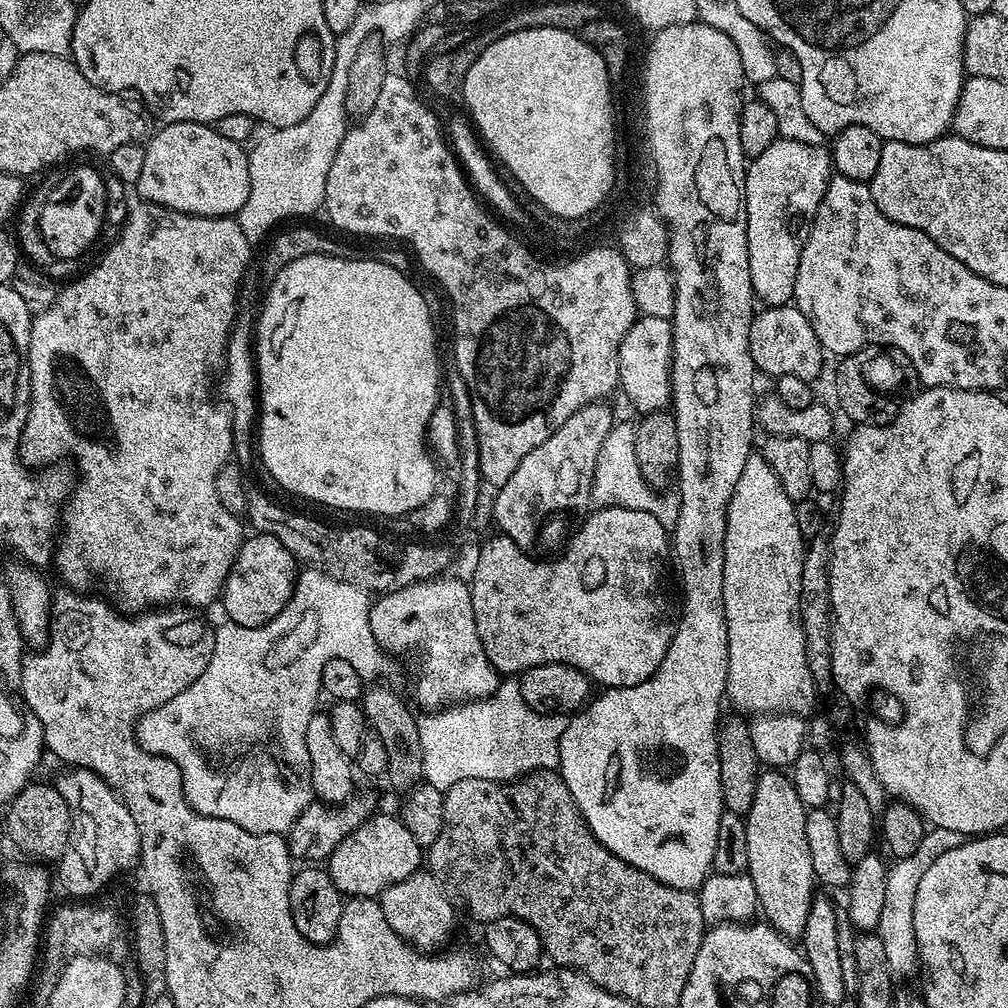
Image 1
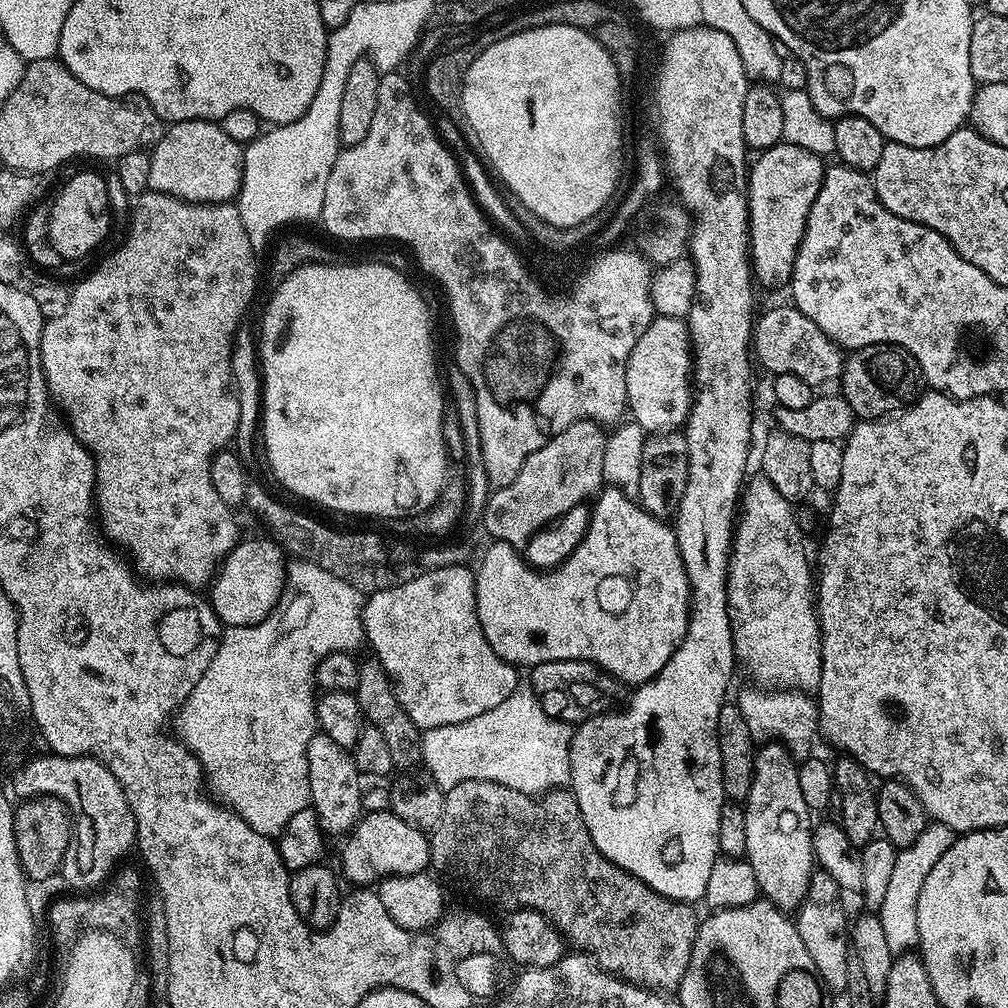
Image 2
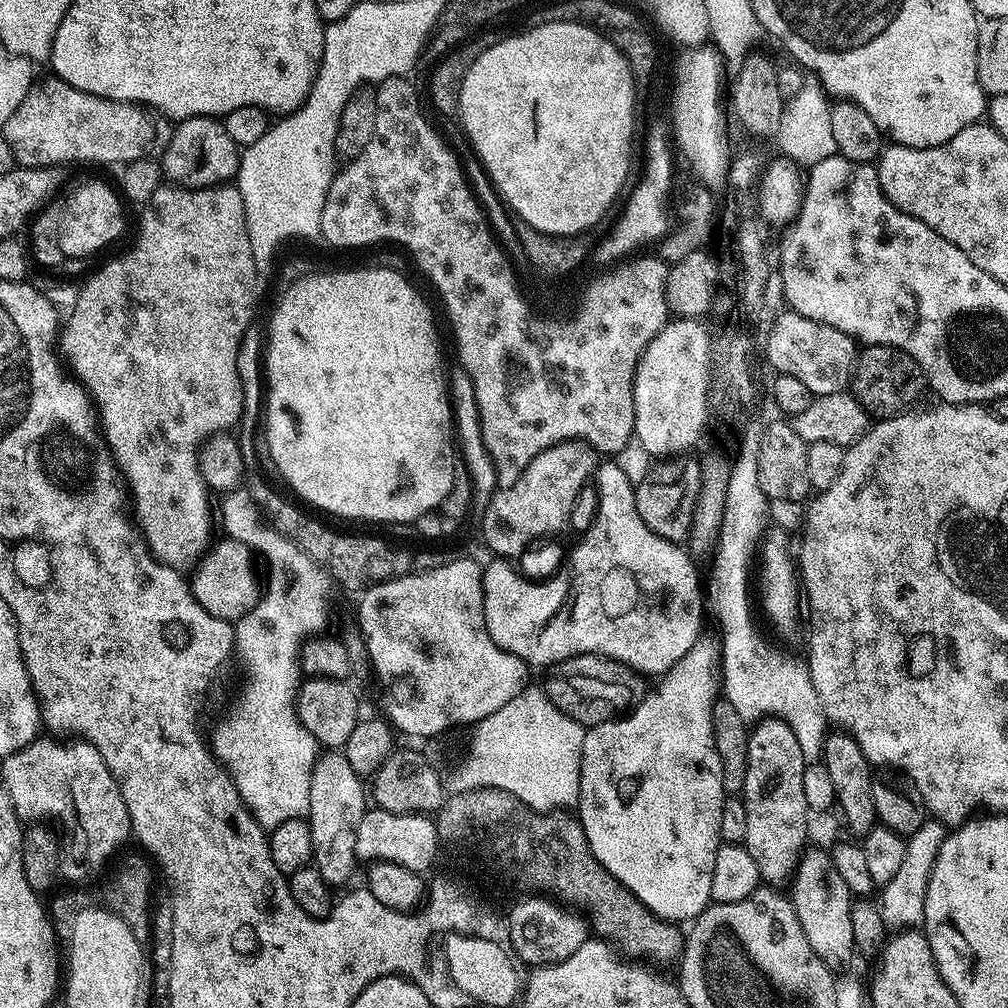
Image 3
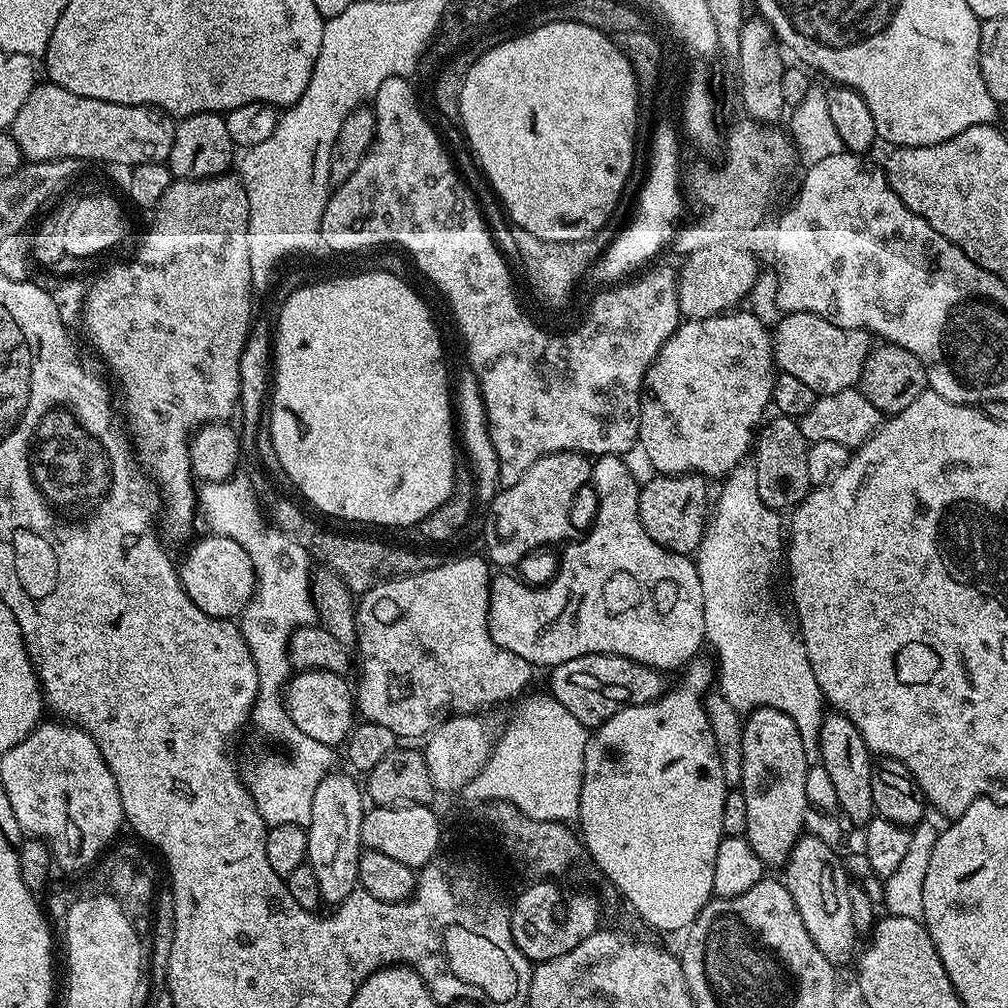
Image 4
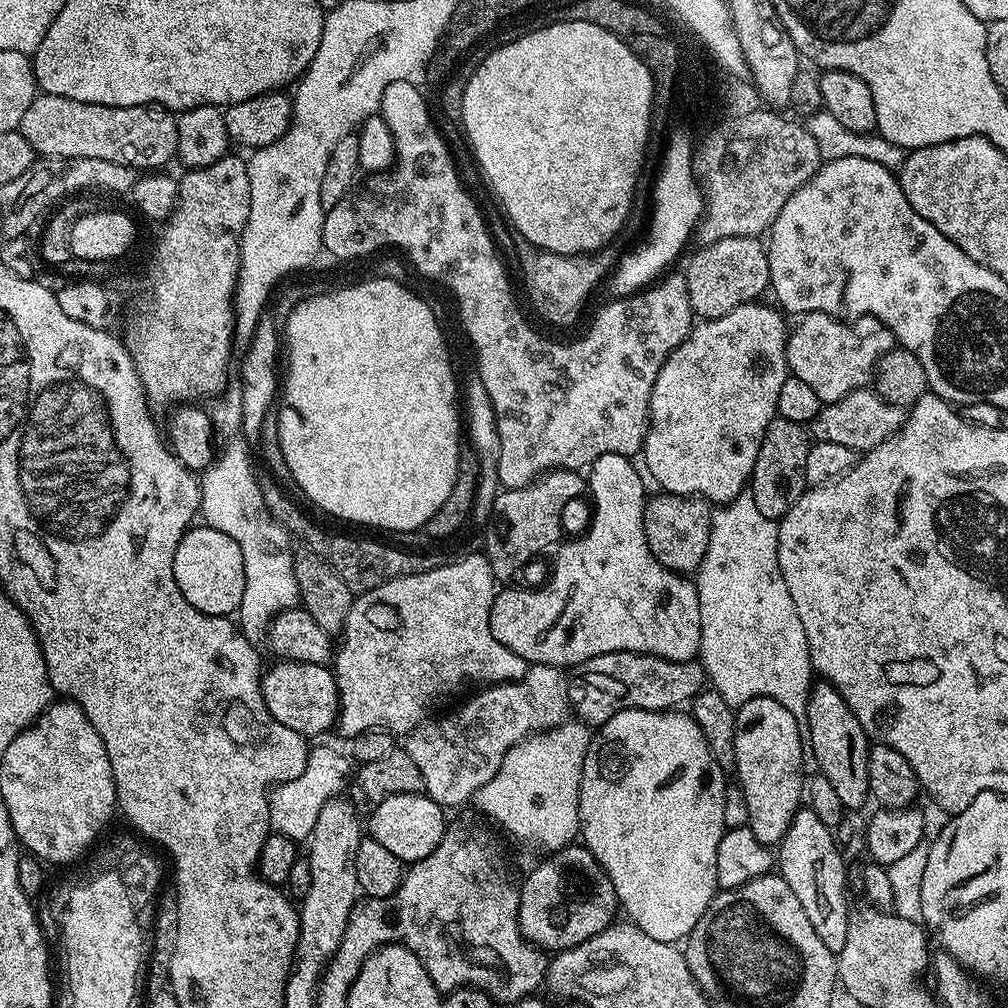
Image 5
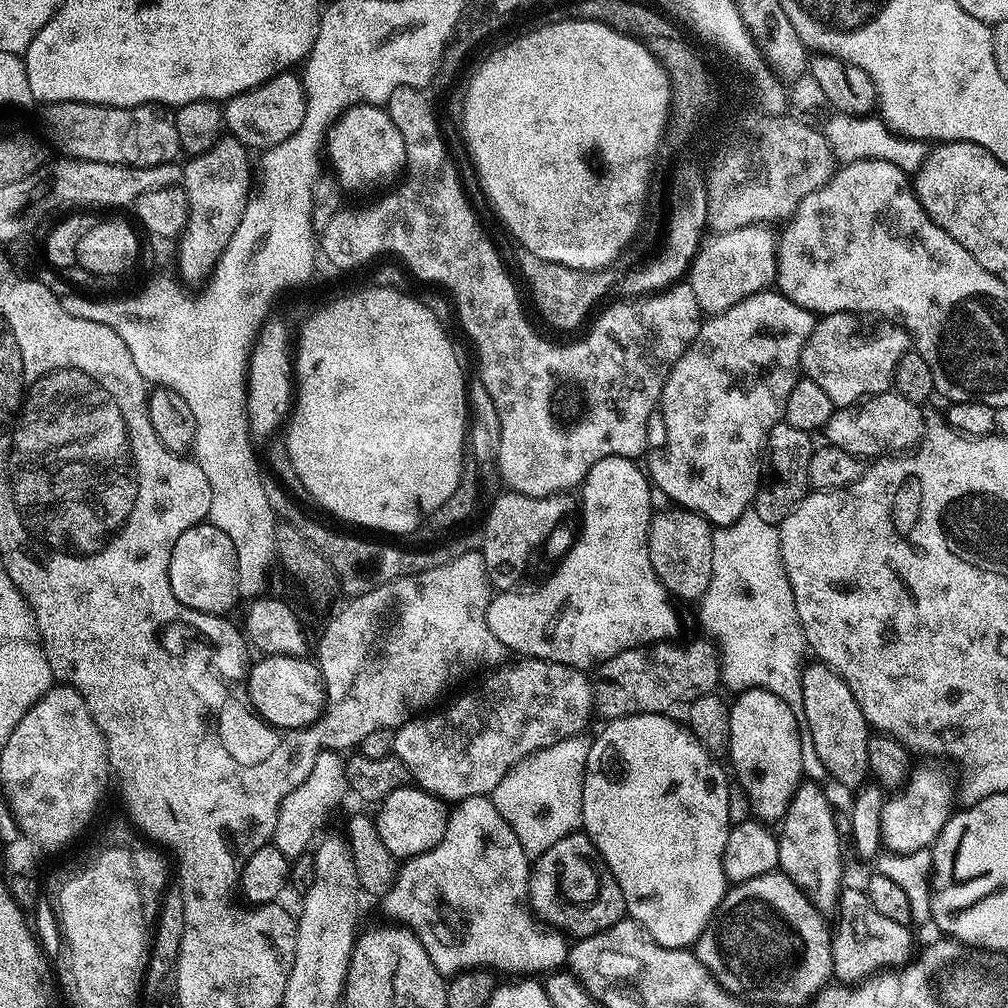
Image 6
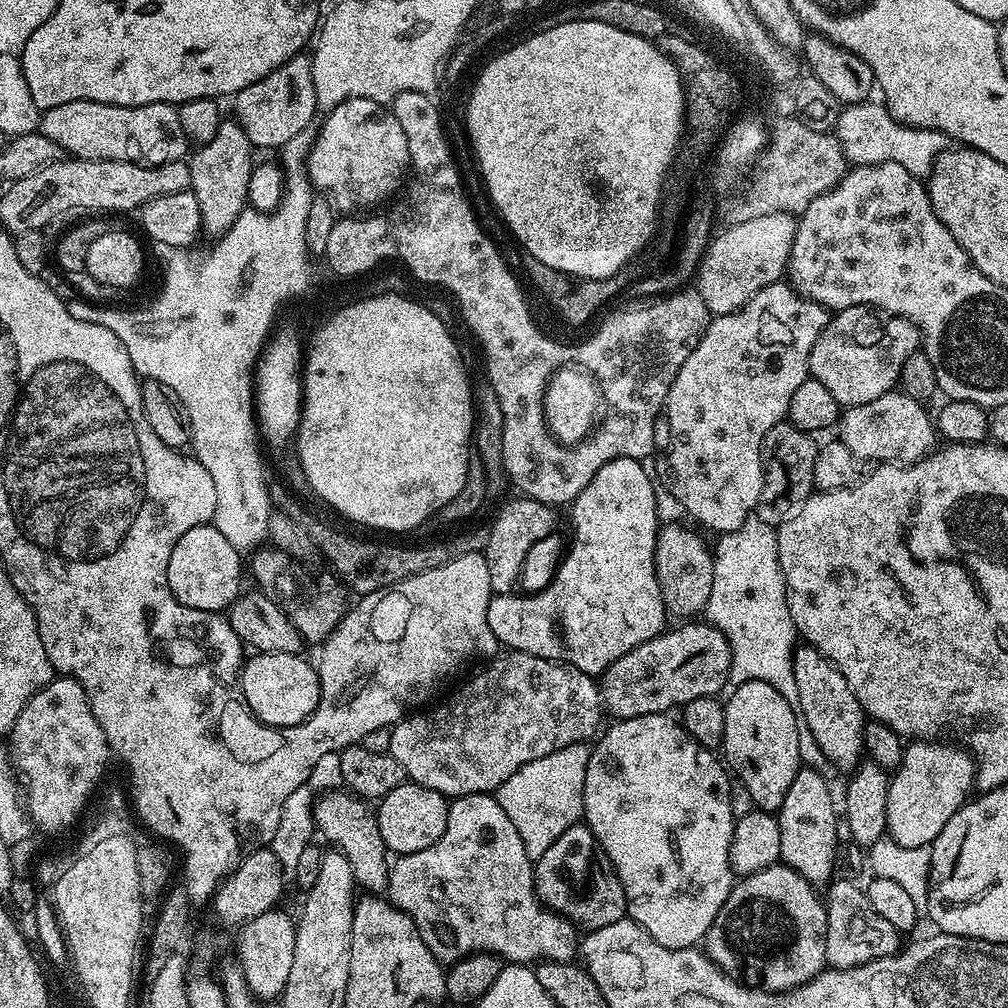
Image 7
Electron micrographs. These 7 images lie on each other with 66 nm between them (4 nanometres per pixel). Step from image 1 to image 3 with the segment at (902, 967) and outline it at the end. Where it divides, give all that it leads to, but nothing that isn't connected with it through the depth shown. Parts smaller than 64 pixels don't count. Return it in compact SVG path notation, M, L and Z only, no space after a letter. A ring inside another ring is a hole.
M930 818L924 823L922 830L907 837L906 855L903 856L898 871L894 874L894 878L890 878L890 882L886 882L879 889L878 907L885 929L916 930L923 925L926 910L926 886L945 835L945 825L935 818Z

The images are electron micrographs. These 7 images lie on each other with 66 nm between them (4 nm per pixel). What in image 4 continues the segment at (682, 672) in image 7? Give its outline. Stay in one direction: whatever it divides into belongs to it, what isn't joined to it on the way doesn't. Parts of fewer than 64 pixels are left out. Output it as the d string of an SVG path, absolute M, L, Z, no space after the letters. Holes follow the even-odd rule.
M595 652L589 656L575 656L570 662L555 665L551 672L552 677L548 680L549 686L552 687L551 699L566 706L566 710L570 710L570 714L574 714L574 718L578 718L578 722L582 722L589 730L599 728L614 714L624 711L629 706L648 704L651 700L665 695L666 692L665 677L657 669L646 666L642 662L634 662L630 658L611 656L601 652Z

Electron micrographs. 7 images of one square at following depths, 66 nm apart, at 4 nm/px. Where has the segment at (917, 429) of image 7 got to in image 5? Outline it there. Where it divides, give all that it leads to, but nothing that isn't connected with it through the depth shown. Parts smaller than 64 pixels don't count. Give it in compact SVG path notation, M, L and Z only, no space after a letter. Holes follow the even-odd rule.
M871 387L859 388L846 394L846 398L838 398L838 402L823 405L811 422L810 436L813 441L839 442L863 454L889 440L903 426L905 415L905 409L887 404Z

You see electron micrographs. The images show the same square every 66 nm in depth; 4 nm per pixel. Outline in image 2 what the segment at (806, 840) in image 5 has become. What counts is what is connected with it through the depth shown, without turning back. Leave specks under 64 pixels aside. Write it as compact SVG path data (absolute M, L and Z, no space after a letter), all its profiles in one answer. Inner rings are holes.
M821 870L813 871L808 882L806 896L799 908L794 913L796 929L806 945L806 950L814 962L816 972L820 975L820 982L825 989L838 992L845 991L846 986L846 964L850 957L850 941L848 930L850 927L850 916L844 913L844 904L840 901L842 891L835 884L828 873Z

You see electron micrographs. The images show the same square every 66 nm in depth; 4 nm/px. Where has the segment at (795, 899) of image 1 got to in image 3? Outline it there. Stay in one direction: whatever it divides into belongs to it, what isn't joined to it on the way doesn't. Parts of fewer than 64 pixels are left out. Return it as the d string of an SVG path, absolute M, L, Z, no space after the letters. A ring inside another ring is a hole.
M766 719L751 729L746 754L746 782L742 799L746 806L744 847L758 865L761 881L768 886L787 885L793 879L796 865L809 843L807 806L802 778L805 768L801 747L786 722Z

